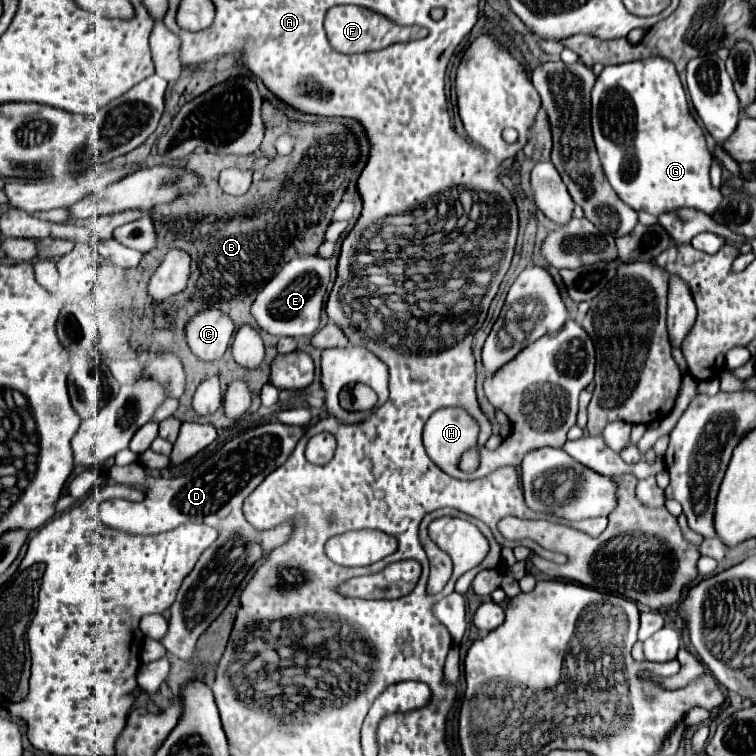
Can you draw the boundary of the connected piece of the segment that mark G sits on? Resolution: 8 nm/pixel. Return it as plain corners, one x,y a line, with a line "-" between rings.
651,56
629,64
605,66
603,72
597,76
591,98
591,126
595,146
609,184
625,204
629,204
637,212
643,210
655,216
683,206
693,206
707,214
717,212
723,196
719,190
713,190
709,182
713,156
707,150
703,130
689,114
685,90
681,86
675,66
669,60
661,56

